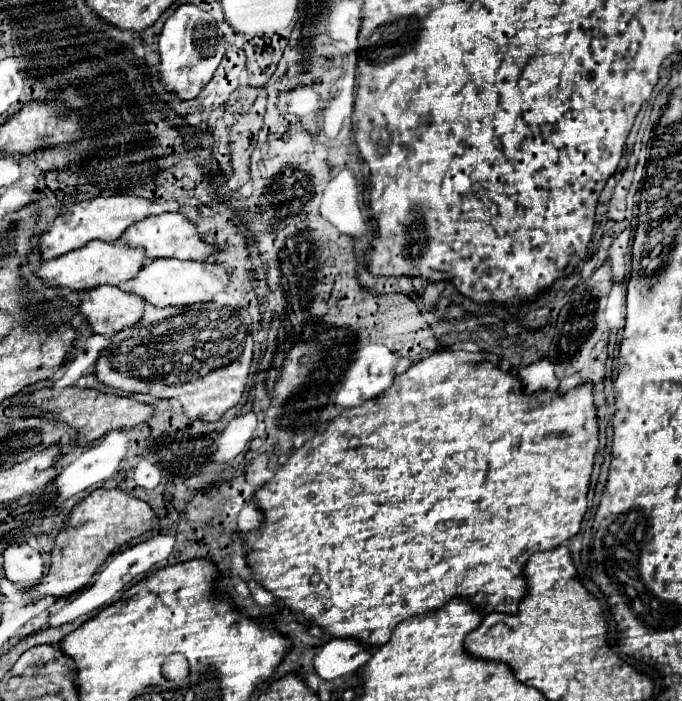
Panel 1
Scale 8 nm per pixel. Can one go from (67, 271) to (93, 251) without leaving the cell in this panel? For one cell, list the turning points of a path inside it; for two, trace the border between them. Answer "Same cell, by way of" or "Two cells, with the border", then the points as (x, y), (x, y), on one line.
Same cell, by way of (82, 263)

